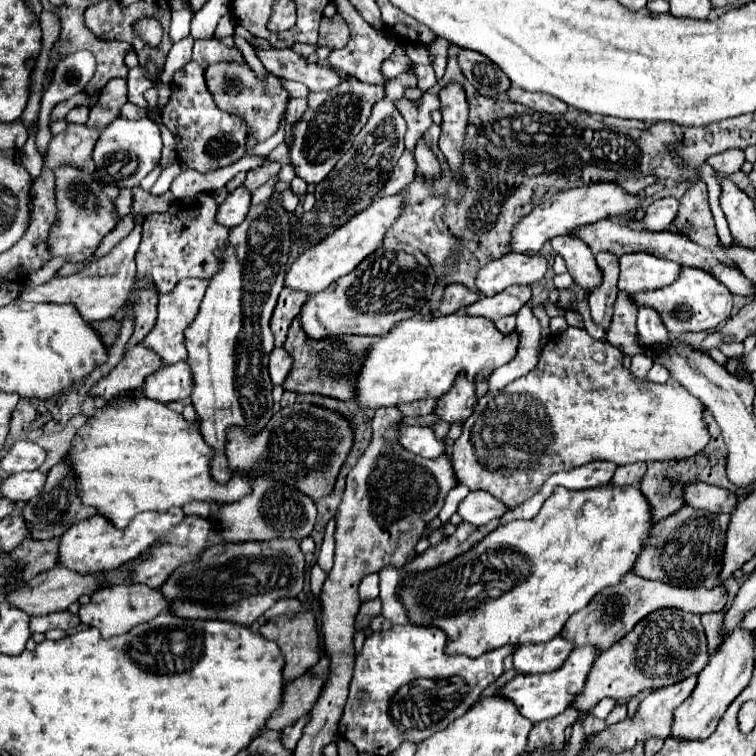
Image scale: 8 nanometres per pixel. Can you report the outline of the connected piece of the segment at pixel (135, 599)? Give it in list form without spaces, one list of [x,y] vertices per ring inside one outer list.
[[[120,584],[114,588],[102,588],[102,590],[94,592],[90,604],[82,606],[78,616],[84,624],[98,628],[104,638],[112,638],[112,636],[124,634],[126,630],[130,630],[130,628],[146,622],[146,620],[152,620],[166,606],[168,606],[168,602],[164,600],[164,596],[158,590],[148,588],[146,584],[130,584],[130,586]]]

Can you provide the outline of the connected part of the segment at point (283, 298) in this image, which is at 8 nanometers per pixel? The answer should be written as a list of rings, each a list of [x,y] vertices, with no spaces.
[[[284,288],[280,292],[280,298],[278,298],[278,304],[274,308],[274,314],[272,314],[272,322],[270,322],[270,328],[276,336],[276,346],[282,346],[284,340],[286,340],[286,332],[294,320],[294,316],[298,316],[302,304],[308,300],[310,296],[306,296],[304,292],[290,292],[290,288]]]

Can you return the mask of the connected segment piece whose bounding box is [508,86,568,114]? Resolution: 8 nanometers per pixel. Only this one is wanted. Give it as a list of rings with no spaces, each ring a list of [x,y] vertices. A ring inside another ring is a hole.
[[[510,86],[508,98],[510,98],[512,102],[520,102],[520,104],[524,104],[524,106],[536,110],[536,112],[550,112],[550,114],[560,112],[560,114],[562,114],[562,112],[568,110],[568,106],[566,106],[562,100],[558,100],[558,98],[554,98],[554,96],[550,96],[550,94],[526,92],[526,90],[520,90],[520,88],[516,88],[516,86]]]

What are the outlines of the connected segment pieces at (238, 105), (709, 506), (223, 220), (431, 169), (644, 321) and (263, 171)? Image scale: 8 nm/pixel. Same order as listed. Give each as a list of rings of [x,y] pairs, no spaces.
[[[214,64],[206,70],[206,84],[212,92],[216,104],[232,114],[238,114],[246,120],[248,130],[256,134],[258,140],[270,138],[280,124],[280,118],[286,110],[288,92],[282,88],[280,80],[276,76],[268,76],[268,82],[262,82],[256,78],[256,74],[248,66],[240,64]]]
[[[688,482],[682,486],[682,498],[688,506],[698,510],[710,510],[714,514],[732,512],[736,506],[736,494],[718,486],[710,486],[704,482]]]
[[[244,186],[236,188],[232,194],[228,194],[228,198],[224,200],[224,204],[220,204],[216,220],[218,224],[226,226],[226,228],[234,228],[238,224],[242,224],[242,220],[246,218],[246,212],[250,208],[250,192],[246,192]]]
[[[422,138],[416,142],[416,168],[418,174],[426,176],[426,180],[438,180],[438,172],[440,172],[440,164],[436,160],[436,156],[428,150],[428,146],[422,142]]]
[[[638,308],[636,326],[638,326],[638,334],[646,346],[652,346],[652,344],[666,346],[670,342],[668,330],[664,328],[662,318],[658,316],[658,312],[654,312],[654,308]]]
[[[278,162],[264,164],[264,166],[248,172],[244,186],[246,186],[250,192],[254,192],[254,190],[260,188],[264,182],[268,182],[272,176],[278,176],[278,172],[280,172],[280,164],[278,164]]]

